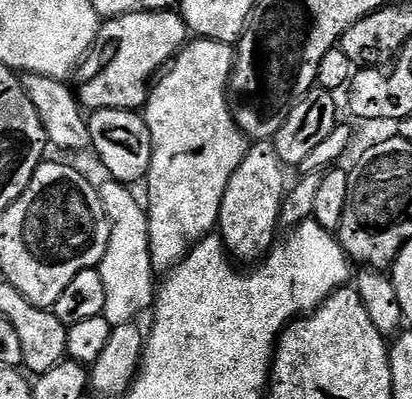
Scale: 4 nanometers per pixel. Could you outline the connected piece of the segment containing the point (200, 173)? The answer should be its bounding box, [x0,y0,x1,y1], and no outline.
[145,40,249,274]

